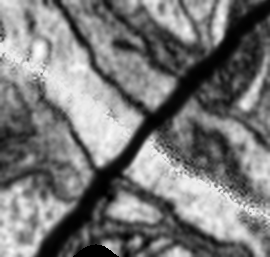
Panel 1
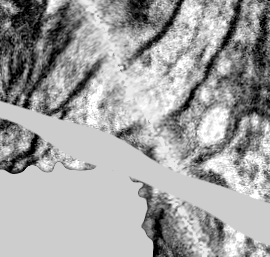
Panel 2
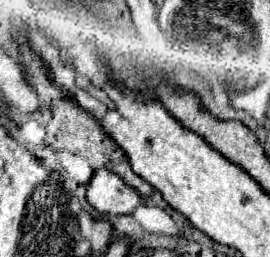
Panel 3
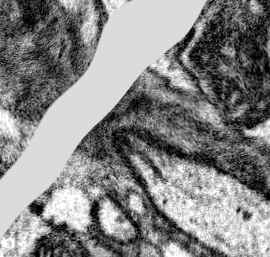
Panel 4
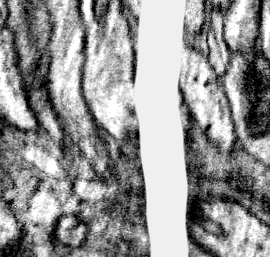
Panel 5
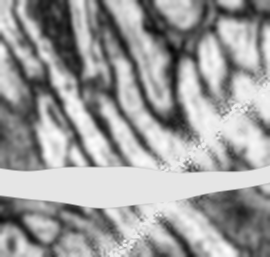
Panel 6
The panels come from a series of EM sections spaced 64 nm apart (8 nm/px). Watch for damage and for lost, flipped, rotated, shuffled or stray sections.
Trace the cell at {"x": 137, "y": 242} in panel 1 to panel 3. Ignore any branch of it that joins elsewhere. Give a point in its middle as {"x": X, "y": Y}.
{"x": 115, "y": 256}

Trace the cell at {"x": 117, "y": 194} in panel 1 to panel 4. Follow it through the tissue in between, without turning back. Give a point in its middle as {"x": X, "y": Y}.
{"x": 111, "y": 219}

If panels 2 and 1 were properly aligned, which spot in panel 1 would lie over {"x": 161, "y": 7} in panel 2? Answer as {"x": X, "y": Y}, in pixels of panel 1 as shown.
{"x": 98, "y": 42}

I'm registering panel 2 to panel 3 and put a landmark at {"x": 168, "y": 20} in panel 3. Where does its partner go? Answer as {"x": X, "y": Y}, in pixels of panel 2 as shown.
{"x": 33, "y": 7}

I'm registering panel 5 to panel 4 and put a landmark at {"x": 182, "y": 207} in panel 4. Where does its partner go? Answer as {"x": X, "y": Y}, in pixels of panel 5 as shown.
{"x": 192, "y": 225}

